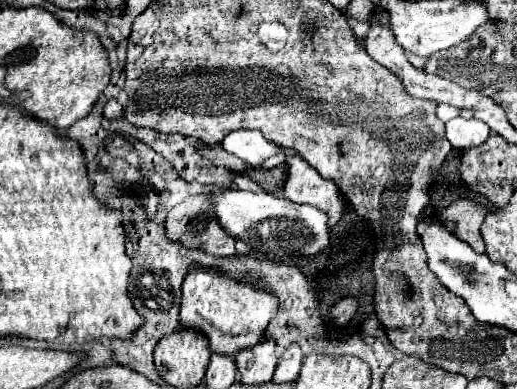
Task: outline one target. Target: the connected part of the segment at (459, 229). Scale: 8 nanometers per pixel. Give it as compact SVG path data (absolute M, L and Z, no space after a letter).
M457 200L439 214L439 222L453 222L453 234L459 240L467 242L475 252L485 252L485 244L479 232L485 214L487 212L473 200Z

